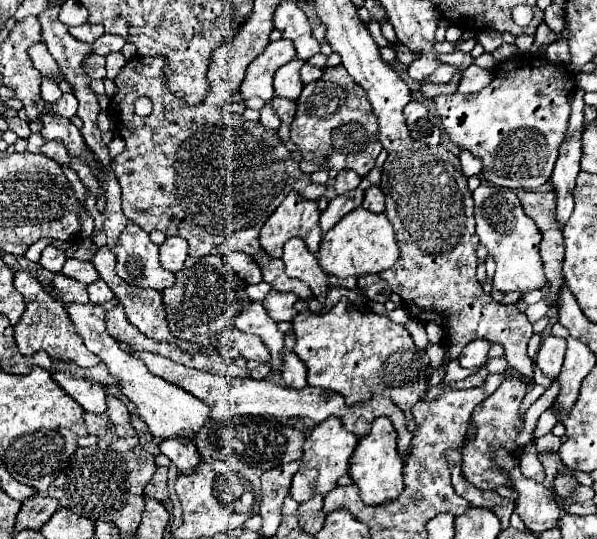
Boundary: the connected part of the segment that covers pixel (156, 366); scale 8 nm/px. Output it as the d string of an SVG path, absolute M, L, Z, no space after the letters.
M120 342L120 348L128 354L132 354L134 358L142 360L154 376L158 376L158 378L190 392L192 396L204 400L210 406L212 418L222 420L222 418L234 418L234 416L306 416L306 418L312 418L314 422L322 422L328 416L338 416L342 420L342 424L346 426L346 430L360 436L360 430L364 430L364 428L360 428L360 414L372 414L372 420L378 418L378 416L386 416L386 418L392 420L392 426L398 434L398 454L402 456L402 460L410 458L412 432L406 430L404 414L398 406L394 406L394 402L390 402L390 398L374 396L366 404L346 406L344 398L340 394L334 394L334 392L324 390L324 388L308 386L306 390L290 390L282 382L276 384L274 380L254 380L250 376L246 376L246 378L226 378L226 376L218 376L218 374L212 374L212 372L206 372L206 370L188 368L188 366L178 364L178 362L166 358L166 356L160 356L160 354L138 352L130 344L124 344L124 342Z

